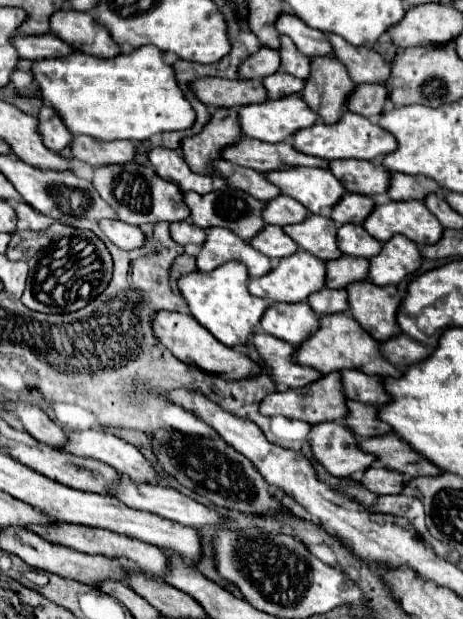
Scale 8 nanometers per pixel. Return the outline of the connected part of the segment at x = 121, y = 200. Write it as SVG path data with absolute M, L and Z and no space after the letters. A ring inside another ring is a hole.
M127 163L127 165L109 165L95 169L93 185L101 199L109 203L121 221L129 225L143 225L143 223L159 223L159 221L185 221L189 217L189 207L183 201L183 193L177 185L161 179L151 165Z

